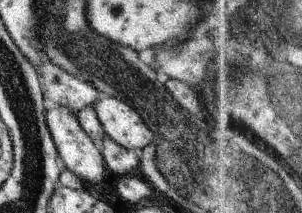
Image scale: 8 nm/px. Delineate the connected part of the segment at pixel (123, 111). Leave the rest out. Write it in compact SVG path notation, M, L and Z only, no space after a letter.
M107 97L93 104L93 108L104 134L119 146L141 150L154 140L150 128L126 102Z

